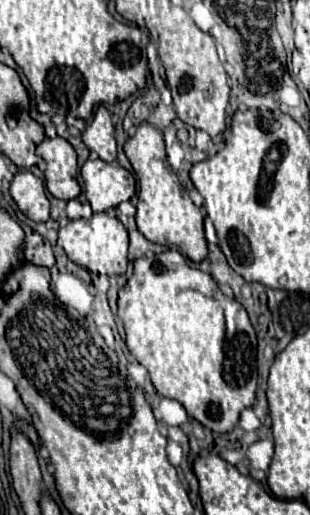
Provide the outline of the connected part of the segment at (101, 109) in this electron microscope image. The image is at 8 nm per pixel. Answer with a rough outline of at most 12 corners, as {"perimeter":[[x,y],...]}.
{"perimeter":[[96,108],[82,142],[104,162],[116,160],[110,112]]}

